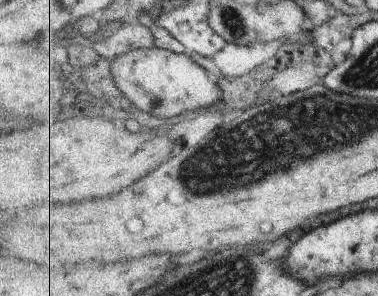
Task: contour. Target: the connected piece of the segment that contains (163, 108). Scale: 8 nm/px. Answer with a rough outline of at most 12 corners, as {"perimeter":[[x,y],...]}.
{"perimeter":[[138,48],[111,61],[133,107],[157,118],[227,92],[189,55]]}

